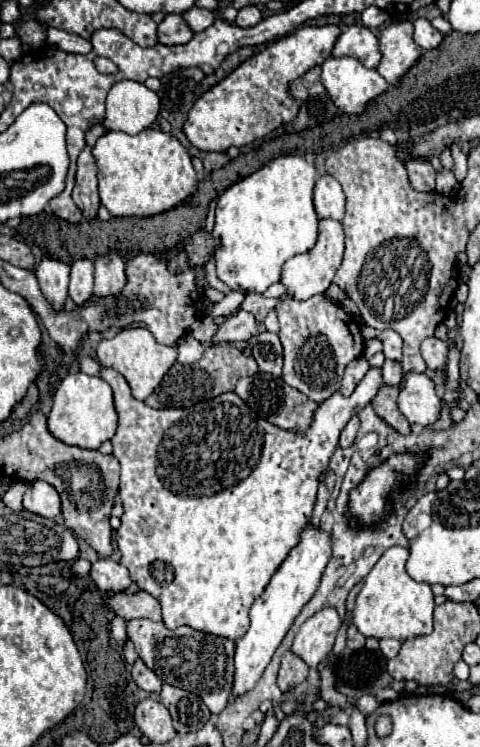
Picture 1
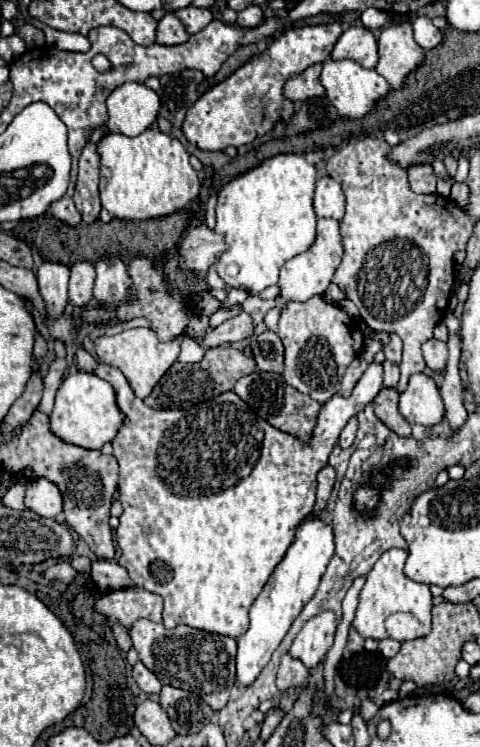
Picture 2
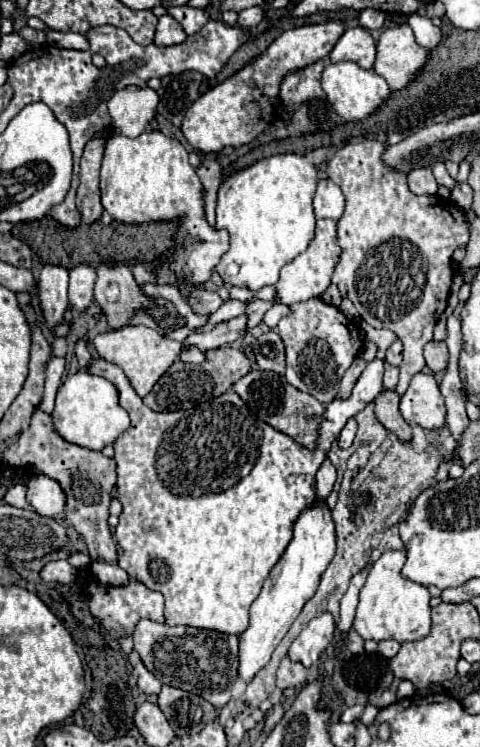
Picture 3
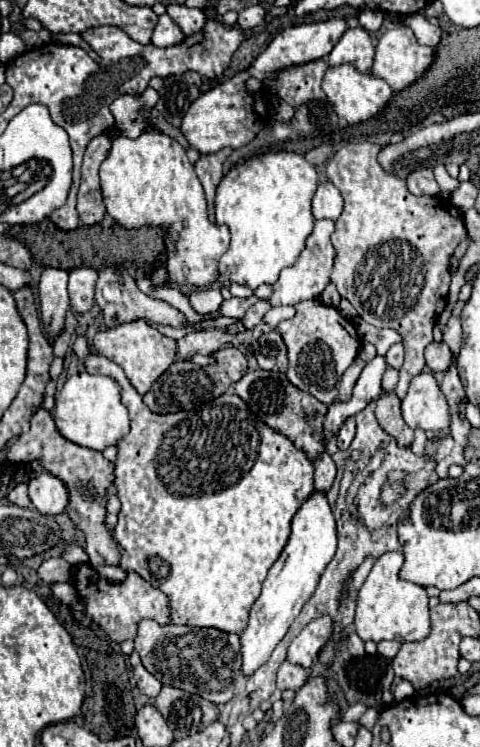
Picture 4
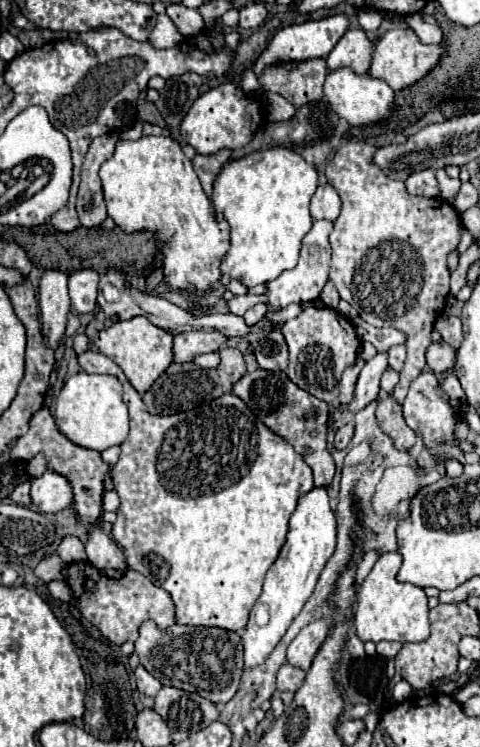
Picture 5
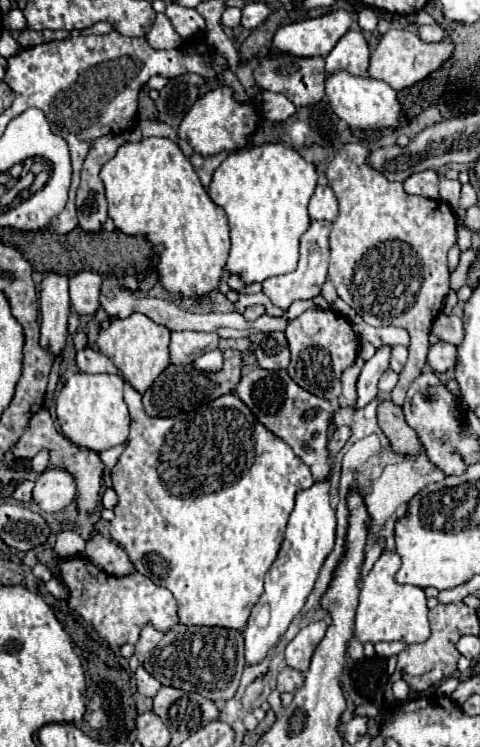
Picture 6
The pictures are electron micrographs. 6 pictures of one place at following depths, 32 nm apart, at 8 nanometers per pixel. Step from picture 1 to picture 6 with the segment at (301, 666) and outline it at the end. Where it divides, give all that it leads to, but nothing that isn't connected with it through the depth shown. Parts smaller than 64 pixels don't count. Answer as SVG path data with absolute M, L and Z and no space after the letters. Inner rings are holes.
M284 668L280 674L278 674L278 686L276 690L278 692L296 692L304 682L304 676L298 672L298 670L290 670L290 668Z

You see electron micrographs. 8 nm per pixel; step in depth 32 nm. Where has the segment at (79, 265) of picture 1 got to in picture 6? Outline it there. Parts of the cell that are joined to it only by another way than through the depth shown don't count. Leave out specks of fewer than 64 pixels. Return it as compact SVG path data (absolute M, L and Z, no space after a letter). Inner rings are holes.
M80 272L70 278L70 304L78 314L94 314L100 308L102 276L96 272Z

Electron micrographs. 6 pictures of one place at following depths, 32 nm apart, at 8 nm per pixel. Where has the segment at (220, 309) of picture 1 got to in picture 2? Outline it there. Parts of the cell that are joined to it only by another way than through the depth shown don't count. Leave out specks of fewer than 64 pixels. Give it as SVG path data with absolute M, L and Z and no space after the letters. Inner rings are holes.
M230 288L230 290L228 290L228 298L222 302L222 306L228 308L228 306L234 306L234 304L240 304L240 302L244 302L248 296L250 296L248 290L242 290L242 288Z

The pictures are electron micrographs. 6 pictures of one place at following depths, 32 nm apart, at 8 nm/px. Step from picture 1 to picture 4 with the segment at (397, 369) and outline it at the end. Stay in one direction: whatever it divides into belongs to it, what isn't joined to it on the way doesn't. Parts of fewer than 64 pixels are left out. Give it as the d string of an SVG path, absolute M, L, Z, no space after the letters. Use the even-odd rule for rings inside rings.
M388 366L382 376L382 392L392 392L396 384L398 384L398 370Z

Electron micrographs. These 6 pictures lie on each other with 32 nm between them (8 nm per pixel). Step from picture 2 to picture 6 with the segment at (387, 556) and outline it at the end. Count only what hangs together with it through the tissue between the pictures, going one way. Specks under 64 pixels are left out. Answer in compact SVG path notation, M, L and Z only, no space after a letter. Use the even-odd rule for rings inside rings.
M384 552L368 576L362 580L360 590L360 604L356 610L356 630L354 638L362 644L366 642L426 642L430 638L428 626L428 608L426 596L422 588L416 586L402 586L394 582L394 574L400 568L400 558L396 552Z

